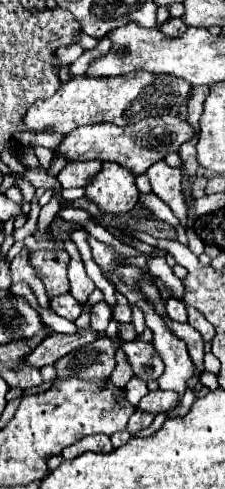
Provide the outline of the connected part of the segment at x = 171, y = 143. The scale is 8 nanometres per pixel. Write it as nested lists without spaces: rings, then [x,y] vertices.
[[[157,116],[157,118],[145,118],[133,126],[111,126],[107,122],[93,124],[93,126],[81,126],[81,130],[73,130],[73,134],[67,134],[61,142],[57,154],[67,156],[67,160],[101,160],[101,162],[117,162],[123,168],[131,170],[135,176],[147,172],[147,168],[159,160],[165,158],[169,152],[177,152],[183,142],[195,138],[195,128],[179,118],[179,116]]]

